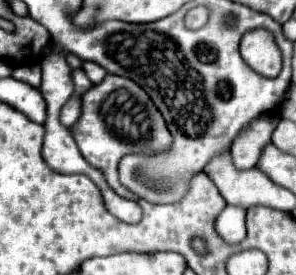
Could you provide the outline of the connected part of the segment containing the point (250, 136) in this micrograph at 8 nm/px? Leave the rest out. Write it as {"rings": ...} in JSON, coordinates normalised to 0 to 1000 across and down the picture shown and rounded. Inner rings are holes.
{"rings":[[[926,411],[885,429],[868,429],[865,444],[845,451],[838,473],[824,473],[784,524],[784,589],[804,618],[858,611],[865,582],[916,513],[916,495],[943,440],[943,415]]]}

